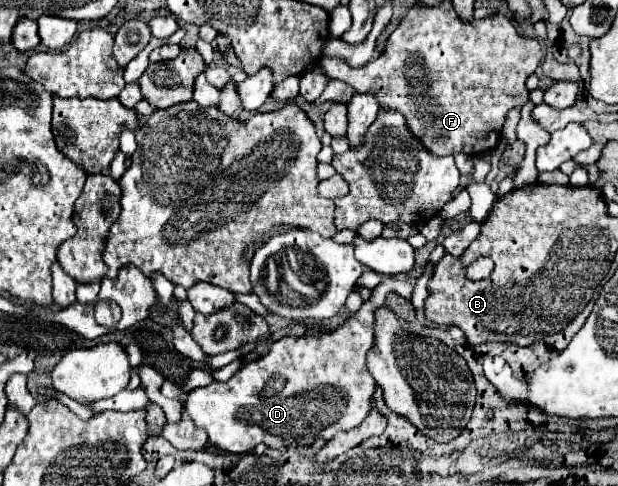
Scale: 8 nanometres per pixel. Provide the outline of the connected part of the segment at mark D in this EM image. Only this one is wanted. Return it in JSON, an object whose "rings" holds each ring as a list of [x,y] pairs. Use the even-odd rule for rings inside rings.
{"rings":[[[408,276],[406,280],[400,281],[394,277],[384,280],[372,290],[370,300],[364,302],[356,314],[352,314],[342,326],[338,326],[338,330],[330,334],[318,338],[316,336],[280,338],[278,342],[272,344],[266,356],[248,362],[230,380],[226,382],[214,380],[208,386],[190,390],[184,402],[184,414],[194,422],[194,426],[208,432],[208,438],[214,446],[232,454],[252,452],[260,442],[264,442],[270,448],[280,448],[284,446],[284,442],[300,442],[300,446],[304,446],[320,438],[330,440],[336,432],[356,428],[370,412],[370,398],[376,390],[376,382],[372,374],[366,370],[366,352],[374,342],[372,334],[374,310],[386,302],[388,292],[395,291],[402,297],[410,299],[416,280],[418,278],[414,276]]]}

